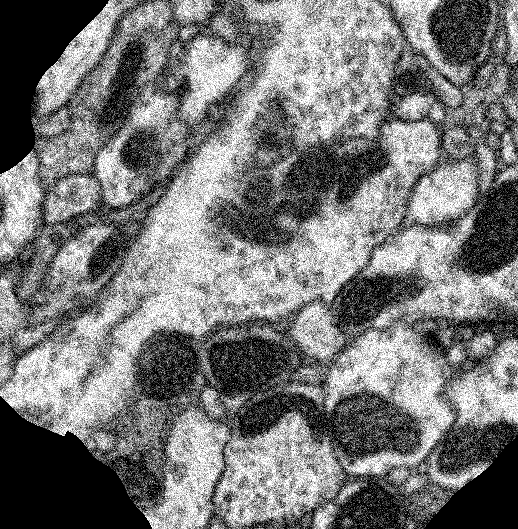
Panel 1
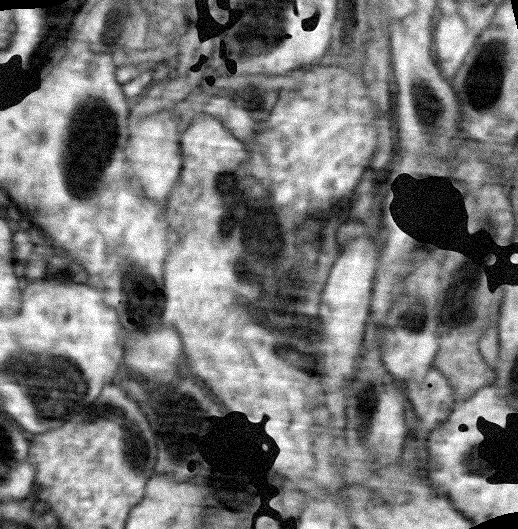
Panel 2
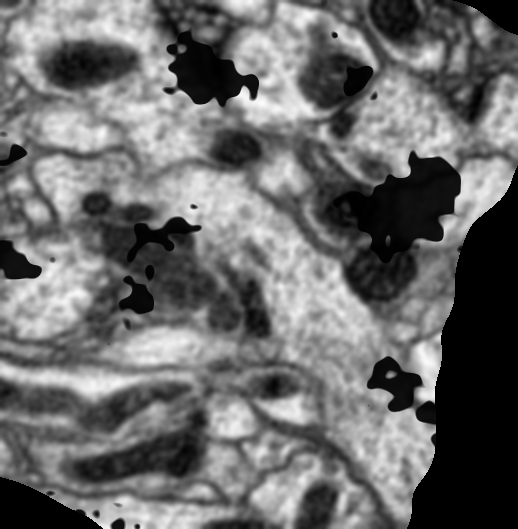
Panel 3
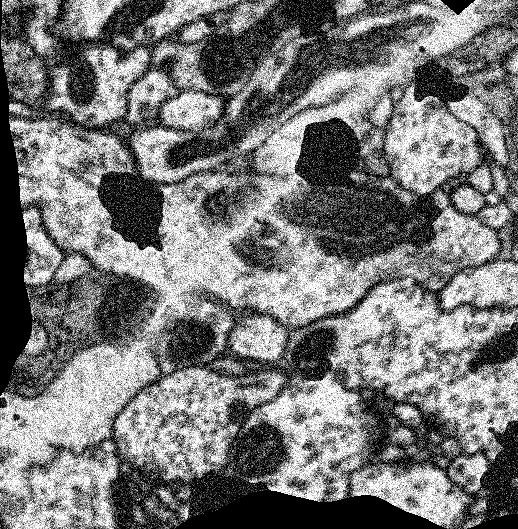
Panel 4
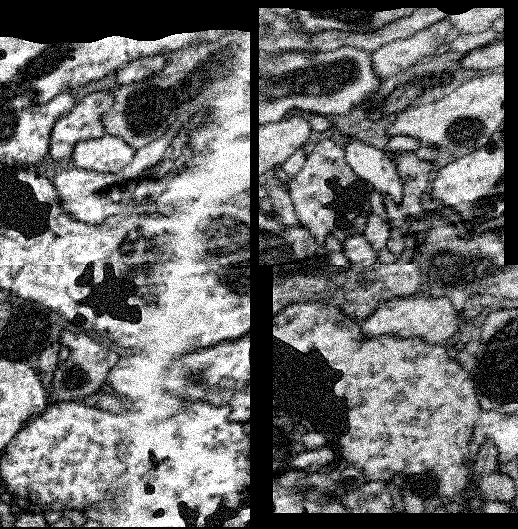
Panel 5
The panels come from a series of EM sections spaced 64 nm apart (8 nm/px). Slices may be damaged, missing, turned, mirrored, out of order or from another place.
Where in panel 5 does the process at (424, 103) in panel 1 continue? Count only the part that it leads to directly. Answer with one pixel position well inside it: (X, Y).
(357, 249)

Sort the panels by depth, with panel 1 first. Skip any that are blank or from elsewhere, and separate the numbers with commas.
1, 2, 3, 4, 5

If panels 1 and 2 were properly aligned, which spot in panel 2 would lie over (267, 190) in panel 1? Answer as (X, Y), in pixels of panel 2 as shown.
(284, 280)

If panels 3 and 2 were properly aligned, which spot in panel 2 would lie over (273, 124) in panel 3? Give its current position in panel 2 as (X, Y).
(114, 341)

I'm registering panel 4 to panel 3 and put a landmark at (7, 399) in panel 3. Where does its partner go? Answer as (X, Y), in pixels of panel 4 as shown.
(409, 35)

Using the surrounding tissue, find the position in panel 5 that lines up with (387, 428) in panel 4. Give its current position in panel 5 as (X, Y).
(290, 453)

